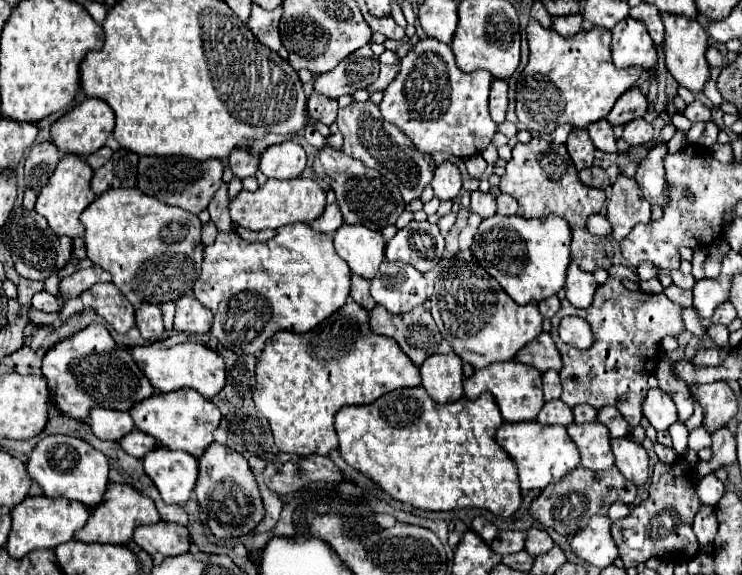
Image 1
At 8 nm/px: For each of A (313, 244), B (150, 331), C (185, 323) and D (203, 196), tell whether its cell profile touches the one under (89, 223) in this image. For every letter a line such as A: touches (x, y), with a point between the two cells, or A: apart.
A: touches (200, 271)
B: touches (148, 302)
C: touches (183, 295)
D: touches (164, 202)

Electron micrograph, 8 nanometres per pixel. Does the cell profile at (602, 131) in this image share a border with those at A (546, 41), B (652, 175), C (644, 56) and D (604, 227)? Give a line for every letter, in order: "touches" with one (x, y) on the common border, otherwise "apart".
A: touches (595, 120)
B: apart
C: apart
D: apart

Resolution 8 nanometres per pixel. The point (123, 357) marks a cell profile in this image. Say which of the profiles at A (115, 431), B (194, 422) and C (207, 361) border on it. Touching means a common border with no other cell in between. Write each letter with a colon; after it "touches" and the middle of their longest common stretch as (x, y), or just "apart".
A: touches (104, 408)
B: touches (141, 400)
C: touches (141, 371)

